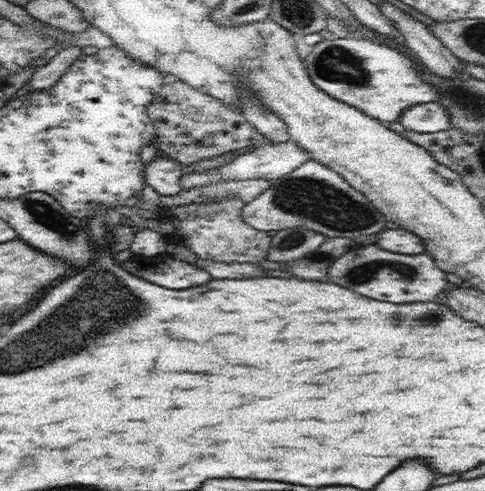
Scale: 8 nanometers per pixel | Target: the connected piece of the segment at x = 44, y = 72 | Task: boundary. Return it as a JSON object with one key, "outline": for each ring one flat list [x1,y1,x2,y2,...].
{"outline":[[69,46,61,50,57,56,50,59,46,65,36,67,32,74,32,79,26,84,30,85,29,91,50,88,54,86,60,77,68,70,68,67,88,49,82,47]]}

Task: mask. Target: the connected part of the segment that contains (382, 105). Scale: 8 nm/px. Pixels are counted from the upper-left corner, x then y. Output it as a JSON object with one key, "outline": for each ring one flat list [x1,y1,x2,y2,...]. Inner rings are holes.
{"outline":[[357,35,323,39,304,61,312,82,318,88,380,123,398,122,408,107,435,101,437,97,435,88,419,75,415,60,409,54]]}

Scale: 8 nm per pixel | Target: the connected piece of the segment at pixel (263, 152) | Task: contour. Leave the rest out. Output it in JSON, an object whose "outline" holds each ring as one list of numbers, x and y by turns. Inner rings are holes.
{"outline":[[290,139,280,144,266,141,264,144,256,146,254,150,238,155,232,163,225,164,217,169,204,171,203,173,186,171,181,176,180,184,183,190,188,190,193,186,204,186,209,182,217,182,217,180,250,180,251,178,261,178,272,182,274,179,282,178,293,170,296,170,304,161,308,161,309,159,310,156,307,150,296,144,295,140]]}

